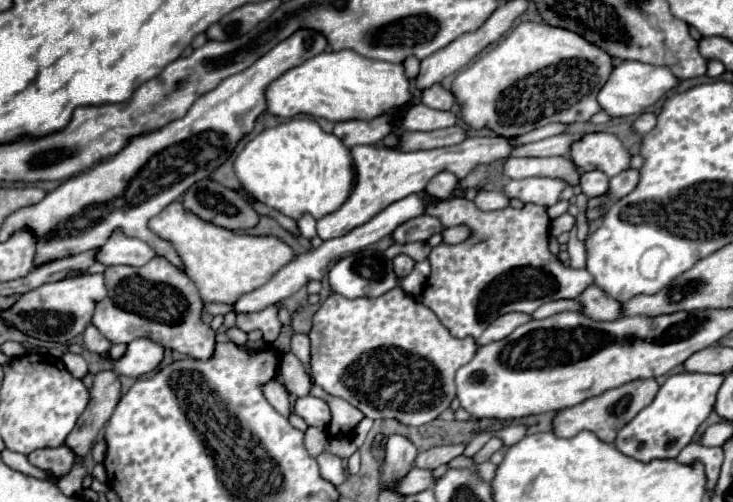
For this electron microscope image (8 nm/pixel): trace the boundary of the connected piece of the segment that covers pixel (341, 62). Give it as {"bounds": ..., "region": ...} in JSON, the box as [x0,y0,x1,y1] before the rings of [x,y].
{"bounds":[265,50,413,122],"region":[[[353,50],[321,52],[303,64],[287,70],[265,88],[267,112],[291,118],[297,114],[311,114],[331,122],[341,120],[371,120],[381,112],[393,108],[409,108],[413,94],[401,64],[369,60]]]}

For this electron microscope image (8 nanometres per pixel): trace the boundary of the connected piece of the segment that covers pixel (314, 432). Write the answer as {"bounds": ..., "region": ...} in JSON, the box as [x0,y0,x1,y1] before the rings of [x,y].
{"bounds":[305,426,329,458],"region":[[[315,426],[307,428],[307,432],[305,432],[305,446],[307,446],[307,450],[309,450],[309,454],[313,458],[317,458],[323,452],[323,444],[325,444],[327,436],[329,436],[327,428],[315,428]]]}

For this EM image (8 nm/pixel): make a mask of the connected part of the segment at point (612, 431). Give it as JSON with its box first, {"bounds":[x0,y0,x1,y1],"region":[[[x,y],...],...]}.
{"bounds":[553,378,659,442],"region":[[[645,378],[645,380],[633,380],[627,382],[619,388],[611,388],[595,398],[589,398],[573,408],[565,408],[561,410],[555,420],[553,420],[553,432],[557,432],[557,436],[575,436],[581,430],[589,430],[593,432],[599,440],[603,442],[613,442],[613,436],[617,436],[617,428],[625,426],[641,408],[645,408],[647,404],[653,402],[653,398],[657,396],[659,384],[655,382],[655,378]]]}

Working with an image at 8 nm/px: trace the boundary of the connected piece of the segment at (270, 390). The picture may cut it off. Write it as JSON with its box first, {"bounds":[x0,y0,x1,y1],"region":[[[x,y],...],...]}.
{"bounds":[265,380,293,418],"region":[[[275,380],[265,384],[265,396],[273,404],[273,408],[277,408],[277,412],[281,412],[285,418],[289,418],[289,414],[293,410],[291,410],[291,402],[289,402],[289,392],[283,384],[279,384]]]}

